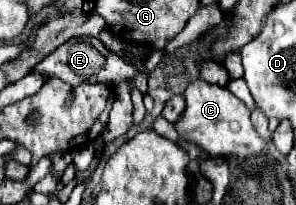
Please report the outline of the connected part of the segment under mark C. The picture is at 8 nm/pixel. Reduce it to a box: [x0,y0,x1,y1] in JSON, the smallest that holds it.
[174,78,270,158]

